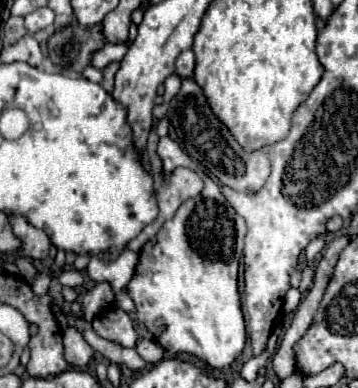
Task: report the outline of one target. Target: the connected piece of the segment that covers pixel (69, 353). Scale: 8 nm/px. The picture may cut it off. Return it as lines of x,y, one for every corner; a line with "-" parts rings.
71,326
67,330
63,330
63,344
65,344
65,360
71,366
85,366
89,362
89,358
93,356
93,348

